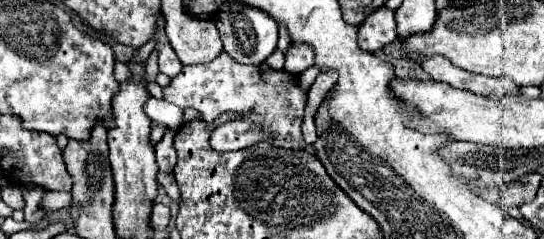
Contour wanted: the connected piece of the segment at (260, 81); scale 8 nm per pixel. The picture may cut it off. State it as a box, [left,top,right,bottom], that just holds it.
[163,51,307,151]

